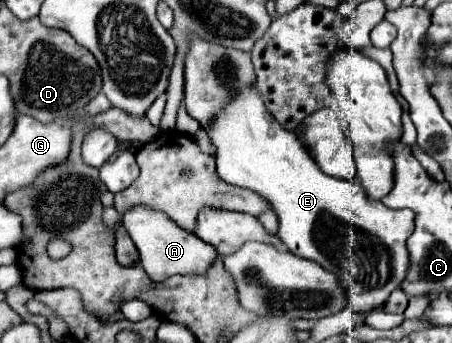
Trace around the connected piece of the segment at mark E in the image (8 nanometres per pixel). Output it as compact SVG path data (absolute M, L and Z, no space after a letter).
M257 87L245 89L235 101L231 101L207 127L209 139L217 147L217 175L231 185L247 187L261 197L265 197L277 217L279 231L277 235L287 245L287 249L303 259L319 263L323 269L335 273L341 279L349 295L351 309L359 313L369 313L377 307L383 307L389 293L401 287L405 281L405 269L409 269L407 239L415 229L413 211L387 209L381 201L373 201L365 195L365 189L357 181L345 181L325 175L319 165L313 161L311 153L297 139L295 133L285 131L275 117L265 109L263 99Z

